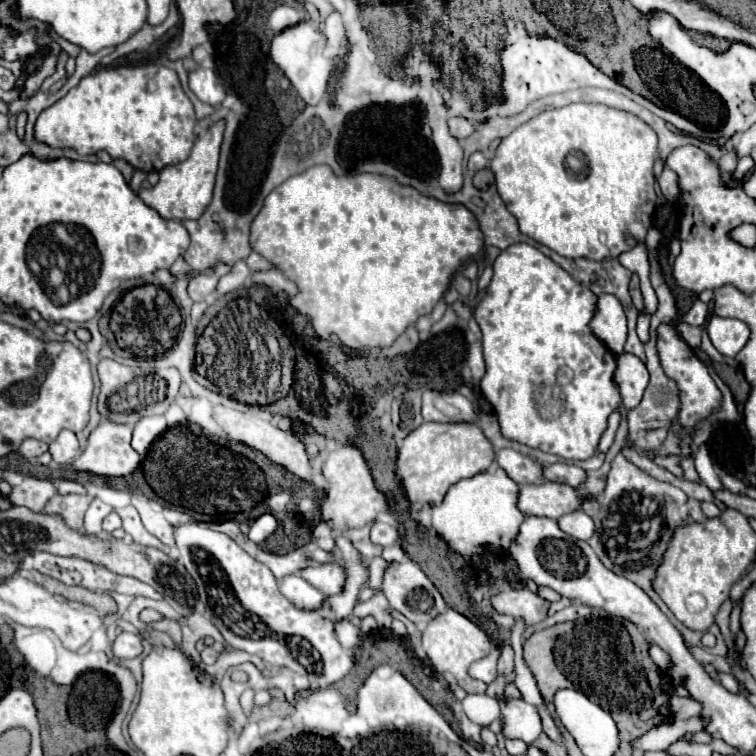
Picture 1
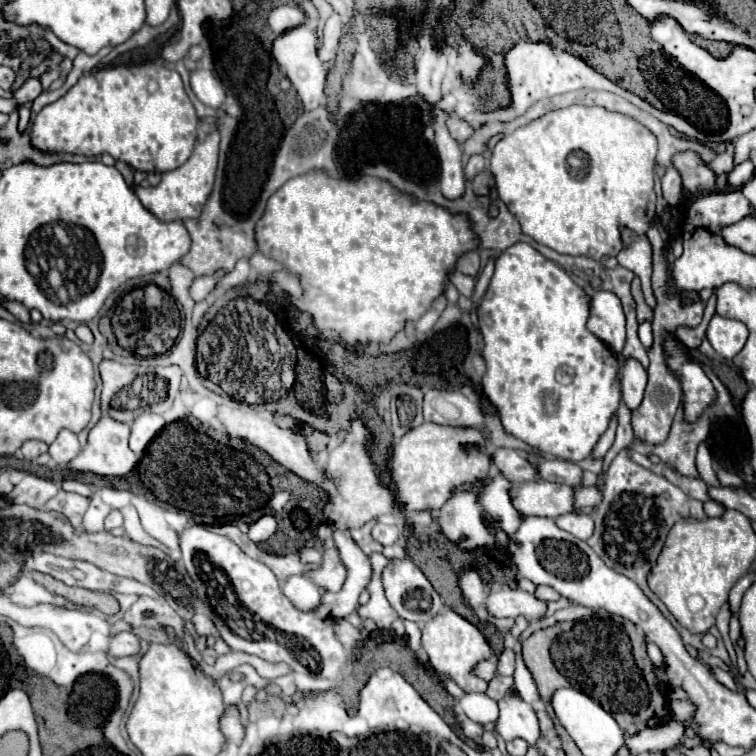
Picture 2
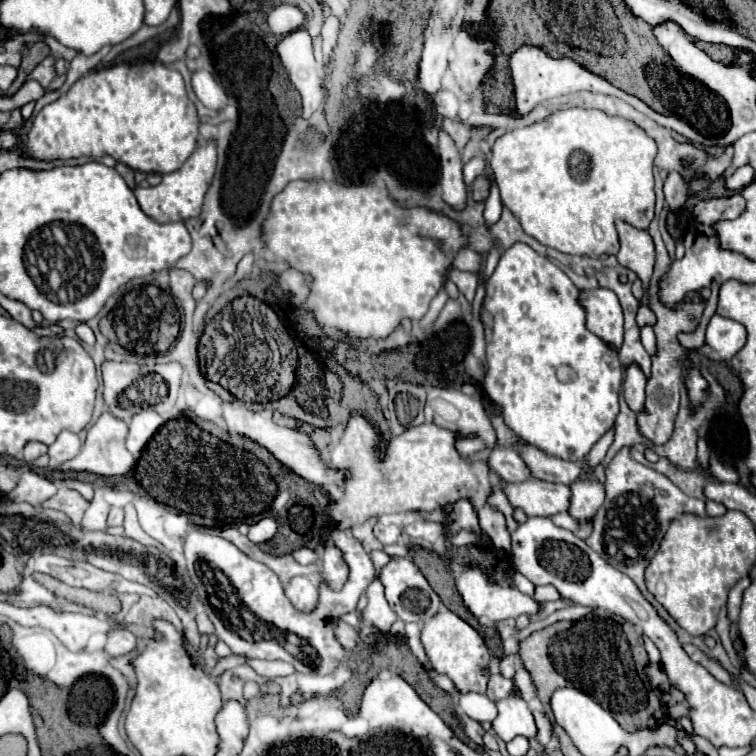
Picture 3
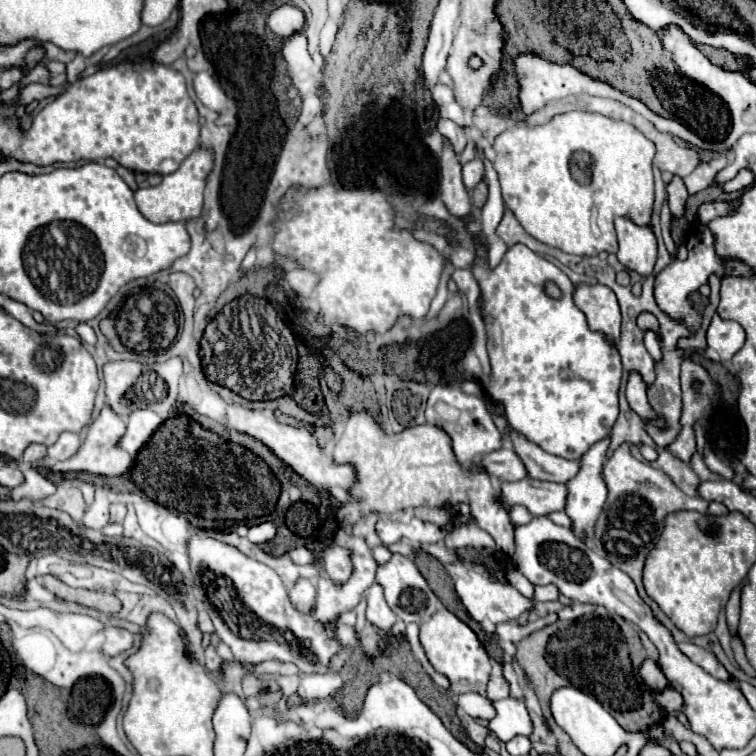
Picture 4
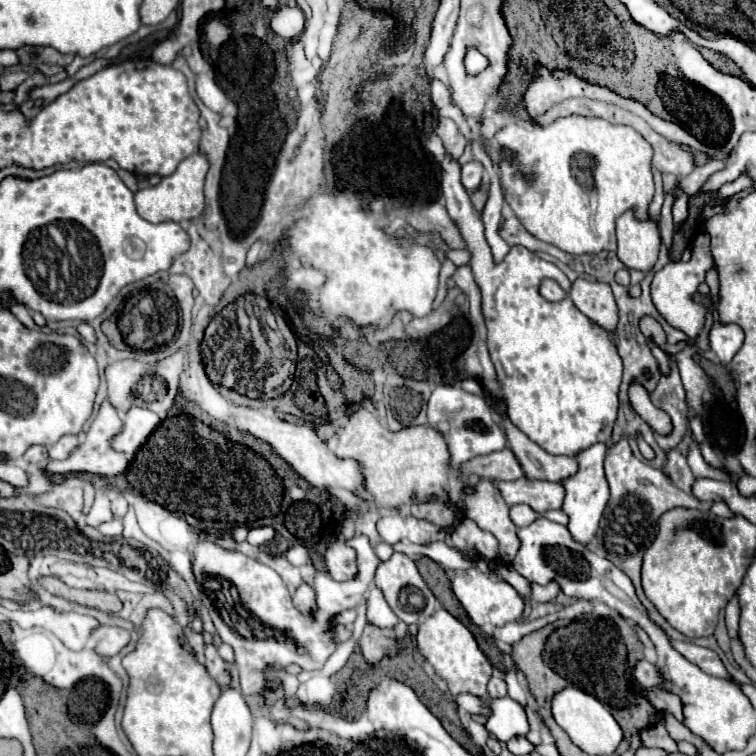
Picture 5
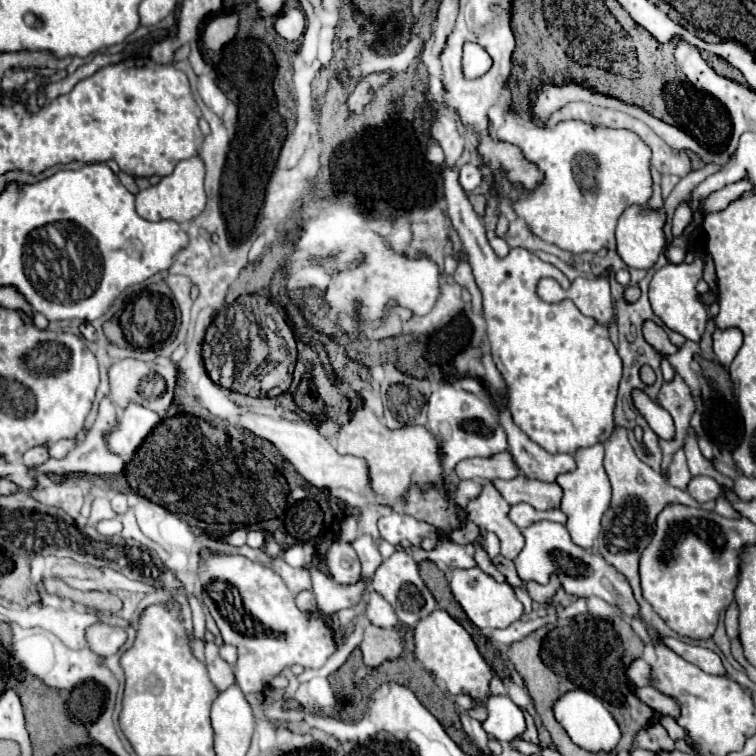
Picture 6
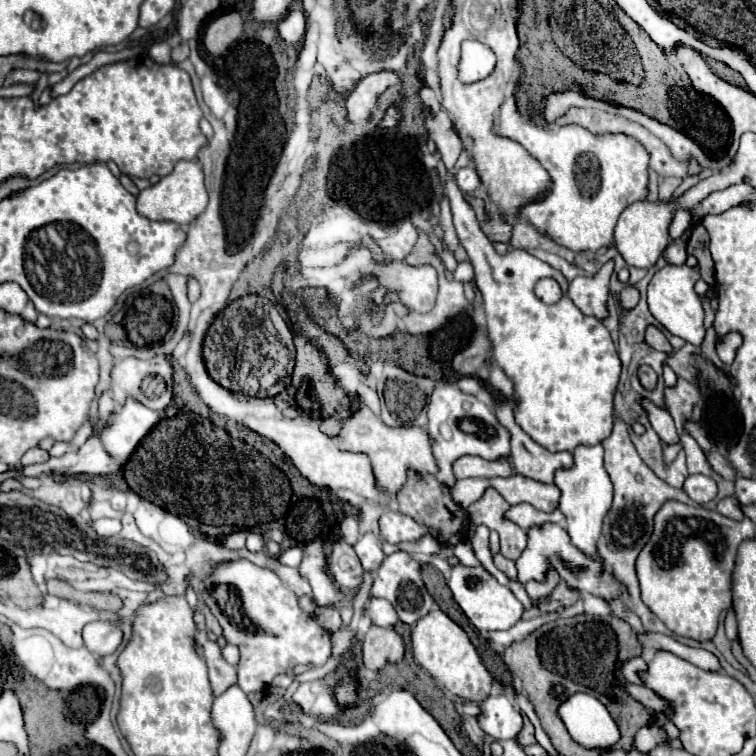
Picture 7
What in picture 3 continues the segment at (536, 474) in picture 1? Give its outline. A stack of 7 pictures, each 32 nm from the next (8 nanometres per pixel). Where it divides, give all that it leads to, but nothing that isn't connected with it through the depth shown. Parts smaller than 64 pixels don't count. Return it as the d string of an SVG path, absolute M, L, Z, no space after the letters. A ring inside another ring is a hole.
M498 446L488 456L486 462L490 470L504 482L522 482L530 478L530 470L520 458L520 454L510 446Z

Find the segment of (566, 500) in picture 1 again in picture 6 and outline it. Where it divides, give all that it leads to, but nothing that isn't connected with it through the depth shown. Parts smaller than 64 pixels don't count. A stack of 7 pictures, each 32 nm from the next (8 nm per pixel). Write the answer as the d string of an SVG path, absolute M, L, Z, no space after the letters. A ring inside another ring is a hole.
M516 476L512 480L492 480L492 484L508 504L526 502L536 510L560 508L562 488L556 482L548 484L540 480L530 480L526 476Z

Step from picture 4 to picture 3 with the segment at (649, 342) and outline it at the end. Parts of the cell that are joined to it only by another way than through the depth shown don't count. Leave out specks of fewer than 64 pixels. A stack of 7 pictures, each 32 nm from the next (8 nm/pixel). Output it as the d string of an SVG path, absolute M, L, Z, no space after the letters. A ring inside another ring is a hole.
M644 326L642 328L642 344L644 344L644 348L646 348L646 352L650 354L650 356L656 356L656 334L654 334L654 330L650 328L650 326Z

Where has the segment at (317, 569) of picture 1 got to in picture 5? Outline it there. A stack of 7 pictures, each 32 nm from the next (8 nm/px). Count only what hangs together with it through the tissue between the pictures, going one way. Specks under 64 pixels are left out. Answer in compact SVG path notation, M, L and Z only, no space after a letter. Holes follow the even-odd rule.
M336 540L328 546L328 574L336 580L336 582L346 582L346 580L352 580L356 578L358 574L358 564L356 564L356 552Z

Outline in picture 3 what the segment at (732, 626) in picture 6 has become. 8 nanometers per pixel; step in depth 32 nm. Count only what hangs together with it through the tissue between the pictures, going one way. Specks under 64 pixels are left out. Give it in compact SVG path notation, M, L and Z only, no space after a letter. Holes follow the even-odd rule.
M740 580L732 590L730 590L730 596L728 596L728 620L730 624L736 624L738 622L738 614L740 614L740 600L742 600L742 592L744 588L750 584L750 580Z

